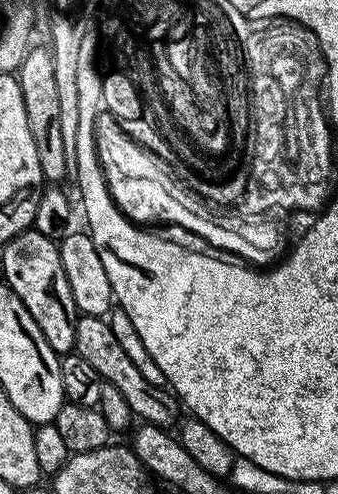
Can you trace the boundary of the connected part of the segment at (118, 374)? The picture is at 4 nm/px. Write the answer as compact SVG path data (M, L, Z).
M84 314L76 317L75 327L77 336L75 337L74 353L79 354L81 360L88 362L103 377L104 382L113 384L121 392L125 403L136 419L164 428L176 425L175 413L181 410L176 395L163 386L149 384L149 380L145 380L145 376L141 376L137 364L133 364L133 360L129 360L129 355L122 350L117 336L113 336L113 328L107 318Z

